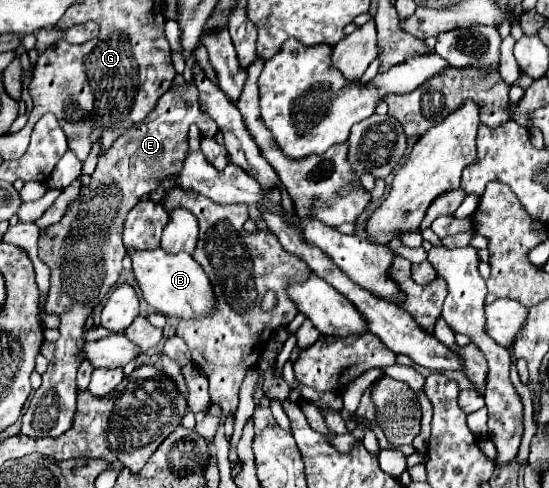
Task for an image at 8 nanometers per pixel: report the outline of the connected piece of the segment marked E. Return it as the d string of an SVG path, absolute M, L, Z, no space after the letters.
M185 83L181 87L171 87L155 105L155 109L143 119L143 123L137 123L135 127L129 127L109 149L99 157L99 165L95 173L91 175L89 187L81 187L81 193L75 201L69 203L65 215L61 217L59 223L41 229L39 237L39 259L49 265L51 269L51 289L49 297L45 303L45 311L59 315L59 339L55 343L43 343L41 355L47 357L49 367L47 373L43 373L43 385L31 395L29 405L25 409L25 415L21 417L21 433L27 437L59 437L71 427L73 415L75 415L75 397L77 397L77 387L75 387L75 375L79 367L79 351L83 347L83 325L85 319L91 315L91 311L109 295L113 285L117 283L121 275L121 261L127 253L127 247L123 245L121 231L123 231L123 219L127 217L127 211L135 207L143 195L155 191L159 183L183 167L185 153L189 149L187 143L187 133L189 125L197 123L201 129L203 137L213 137L217 133L217 123L211 123L211 117L199 109L199 91L195 83Z

